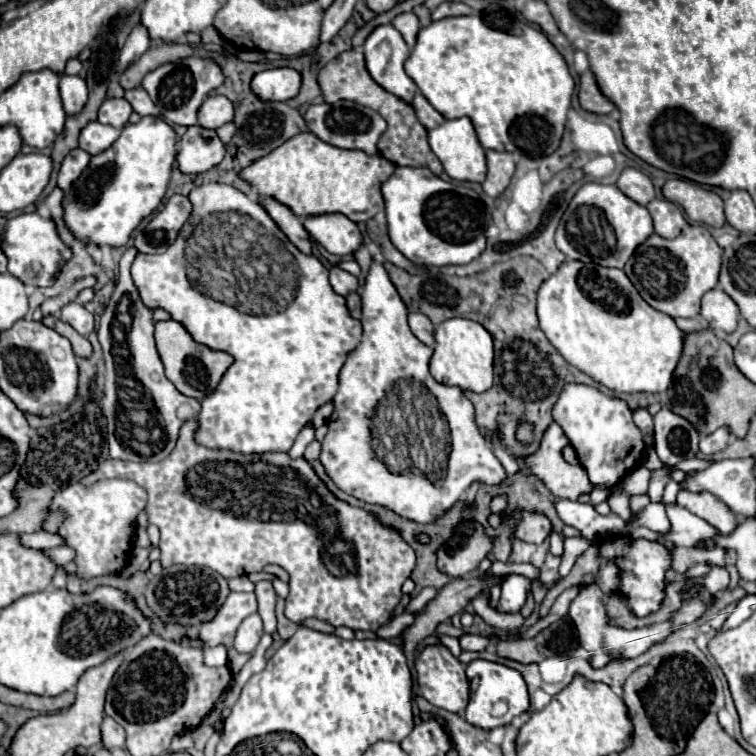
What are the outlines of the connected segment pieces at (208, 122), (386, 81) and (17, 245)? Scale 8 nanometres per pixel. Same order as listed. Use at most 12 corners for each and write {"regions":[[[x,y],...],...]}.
{"regions":[[[224,95],[208,97],[198,125],[218,129],[234,119],[234,105]],[[392,25],[364,43],[372,79],[404,103],[418,87],[404,73],[410,47]],[[52,217],[8,219],[8,271],[26,285],[54,285],[72,259]]]}

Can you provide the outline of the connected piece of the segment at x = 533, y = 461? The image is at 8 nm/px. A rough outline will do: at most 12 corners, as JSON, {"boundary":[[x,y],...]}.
{"boundary":[[552,423],[540,447],[520,461],[552,491],[590,493],[580,465],[562,459],[566,441]]}

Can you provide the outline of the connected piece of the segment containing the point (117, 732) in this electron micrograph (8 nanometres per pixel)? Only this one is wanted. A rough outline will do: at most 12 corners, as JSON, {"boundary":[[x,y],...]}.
{"boundary":[[110,717],[102,721],[102,745],[116,751],[126,745],[124,729]]}

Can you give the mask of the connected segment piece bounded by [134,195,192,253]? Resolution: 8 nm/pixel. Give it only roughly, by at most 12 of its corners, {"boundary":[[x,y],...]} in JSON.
{"boundary":[[172,195],[134,237],[140,253],[164,253],[190,217],[184,195]]}

